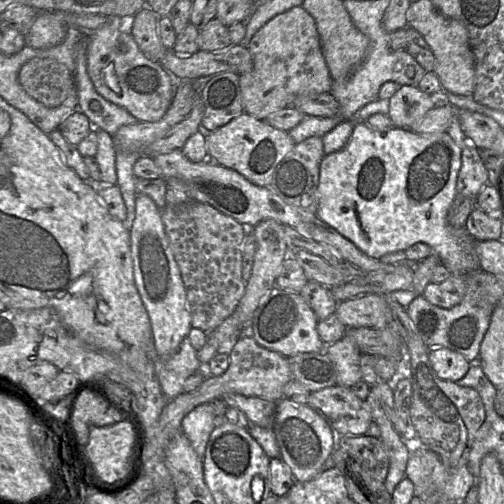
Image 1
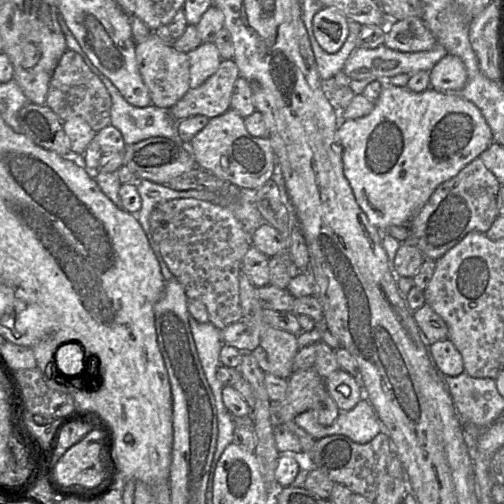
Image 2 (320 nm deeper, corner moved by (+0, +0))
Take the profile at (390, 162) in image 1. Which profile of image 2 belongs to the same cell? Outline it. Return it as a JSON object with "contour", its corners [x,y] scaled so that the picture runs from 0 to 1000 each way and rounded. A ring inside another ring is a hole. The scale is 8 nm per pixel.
{"contour":[[[758,165],[756,187],[738,222],[687,238],[669,256],[665,280],[677,292],[681,343],[708,405],[732,440],[756,458],[776,448],[808,446],[873,365],[903,351],[980,282],[952,216],[911,185],[873,183],[855,173],[825,185],[772,165]]]}

